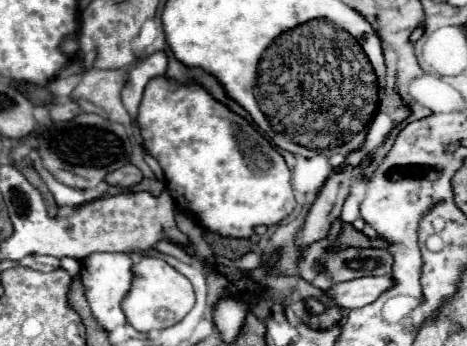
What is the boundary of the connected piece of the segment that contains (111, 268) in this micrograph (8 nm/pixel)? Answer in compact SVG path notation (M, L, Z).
M96 252L80 262L84 294L90 304L92 316L102 330L112 330L120 324L126 324L126 316L120 310L120 302L126 296L126 292L130 290L130 282L132 282L130 268L132 268L132 258L124 252Z

